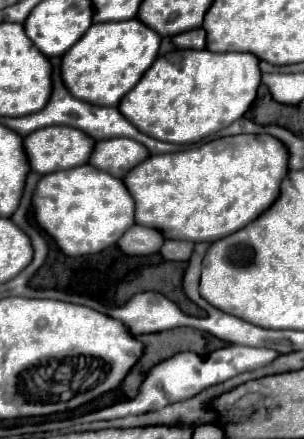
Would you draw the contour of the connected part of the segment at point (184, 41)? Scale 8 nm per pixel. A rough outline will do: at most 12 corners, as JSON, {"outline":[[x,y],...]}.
{"outline":[[203,28],[171,38],[177,48],[205,48]]}

